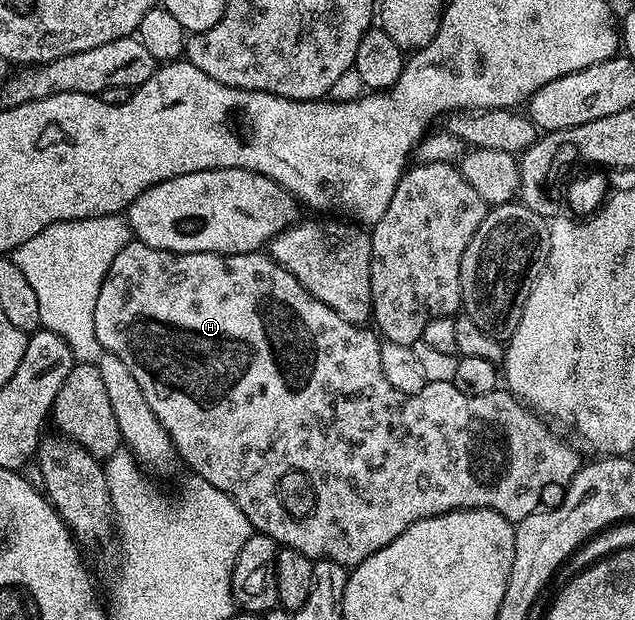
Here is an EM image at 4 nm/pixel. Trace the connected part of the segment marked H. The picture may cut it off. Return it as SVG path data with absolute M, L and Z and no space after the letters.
M131 241L127 247L120 249L120 253L116 253L116 261L112 261L112 265L104 277L104 285L100 285L100 297L96 297L96 317L94 318L92 334L98 338L98 343L102 346L101 350L103 352L120 357L120 361L124 361L124 365L128 365L128 373L132 373L132 377L136 377L136 382L140 384L140 389L144 389L144 398L148 401L152 413L156 413L160 425L166 430L170 440L174 442L174 450L177 458L181 462L183 459L195 471L193 474L197 478L216 485L216 489L220 489L228 497L232 497L232 501L236 501L236 505L242 510L244 517L248 517L251 528L255 532L272 537L274 542L282 547L296 549L315 561L319 559L331 559L332 561L336 561L341 567L353 569L368 557L372 557L372 553L384 549L384 545L396 541L396 537L400 537L400 533L404 533L404 529L408 529L416 521L427 519L433 515L443 515L449 511L486 507L490 511L500 513L505 519L511 521L523 519L524 517L528 517L533 511L539 510L541 503L538 502L541 501L546 487L552 486L553 483L565 485L578 472L580 458L578 459L577 453L560 436L553 435L545 427L547 424L535 412L531 411L525 403L515 399L505 389L499 389L492 393L484 393L483 395L469 395L468 393L460 393L460 389L456 389L454 382L426 383L424 389L420 389L420 393L407 396L396 389L392 389L392 385L388 385L388 381L384 377L384 369L380 365L380 361L376 358L376 352L380 342L379 336L373 330L370 330L371 332L366 330L370 329L356 323L344 321L344 317L340 317L340 313L336 313L334 309L328 305L324 305L324 301L316 301L316 297L312 297L312 293L308 293L304 289L304 285L300 285L300 281L296 281L296 277L292 277L292 273L288 273L288 269L284 269L279 263L275 263L269 254L218 255L216 253L208 253L207 251L204 253L176 253L175 251L156 249L152 245L144 245L137 241Z

